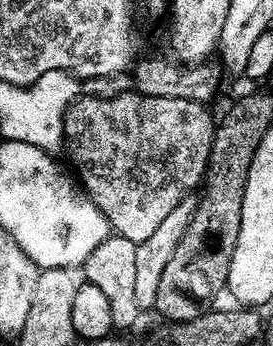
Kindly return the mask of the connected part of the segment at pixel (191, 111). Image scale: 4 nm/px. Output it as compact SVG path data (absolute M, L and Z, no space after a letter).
M131 91L131 93L118 93L115 97L86 97L86 95L82 95L67 109L65 117L62 118L62 136L65 148L67 150L70 148L70 157L74 160L75 167L78 168L77 180L92 199L92 203L96 203L98 210L108 219L111 230L117 236L132 239L136 243L148 239L148 235L152 235L152 231L156 231L156 227L160 227L160 223L164 223L168 211L172 211L172 207L176 207L183 197L191 192L190 188L194 184L195 188L205 178L206 164L212 151L216 128L215 118L210 118L210 113L206 108L207 106L203 102L193 101L187 97L157 97Z

